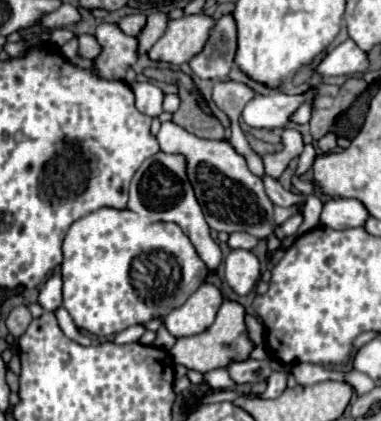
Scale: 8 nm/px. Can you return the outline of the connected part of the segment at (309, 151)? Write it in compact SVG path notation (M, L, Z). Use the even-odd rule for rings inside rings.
M307 144L304 146L304 150L299 156L299 162L295 172L297 177L300 177L311 168L315 155L316 151L313 144Z

